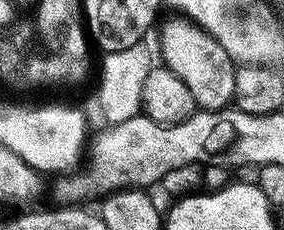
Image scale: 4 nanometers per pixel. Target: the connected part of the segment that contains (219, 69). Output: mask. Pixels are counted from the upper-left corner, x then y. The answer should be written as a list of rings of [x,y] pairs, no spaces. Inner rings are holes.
[[[188,19],[169,20],[161,28],[161,56],[164,67],[170,68],[179,78],[183,78],[183,83],[187,90],[197,99],[198,105],[205,110],[220,110],[230,107],[233,104],[233,90],[235,64],[227,54],[227,50],[219,42],[204,30],[197,22],[190,22]]]

